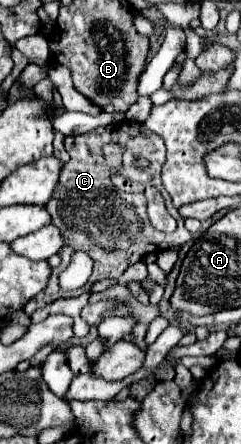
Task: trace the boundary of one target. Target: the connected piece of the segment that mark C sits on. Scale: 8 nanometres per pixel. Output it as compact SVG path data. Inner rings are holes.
M129 121L129 123L113 125L109 129L95 129L95 131L83 133L83 135L65 137L65 149L71 155L71 161L61 171L61 181L57 183L53 197L45 205L47 213L51 215L51 225L55 225L61 231L61 235L65 237L65 245L61 247L61 253L59 253L61 265L55 267L53 273L49 275L49 285L41 293L37 293L37 297L33 297L33 301L29 301L25 305L23 311L27 315L31 315L35 309L41 309L61 297L79 297L81 293L87 293L91 289L91 285L99 279L121 277L129 265L141 261L147 253L159 253L159 251L169 249L171 245L183 245L191 237L191 233L183 227L183 223L179 223L175 233L161 233L161 231L153 229L147 219L147 203L145 203L143 195L123 193L111 185L111 179L109 179L111 167L107 167L103 163L103 153L101 153L105 143L141 143L139 147L149 147L149 161L153 161L155 173L159 175L159 171L161 171L165 143L159 135L145 129L145 125L141 125L141 123ZM77 249L87 251L95 259L93 275L81 289L63 291L57 285L57 277L69 265L71 253Z

